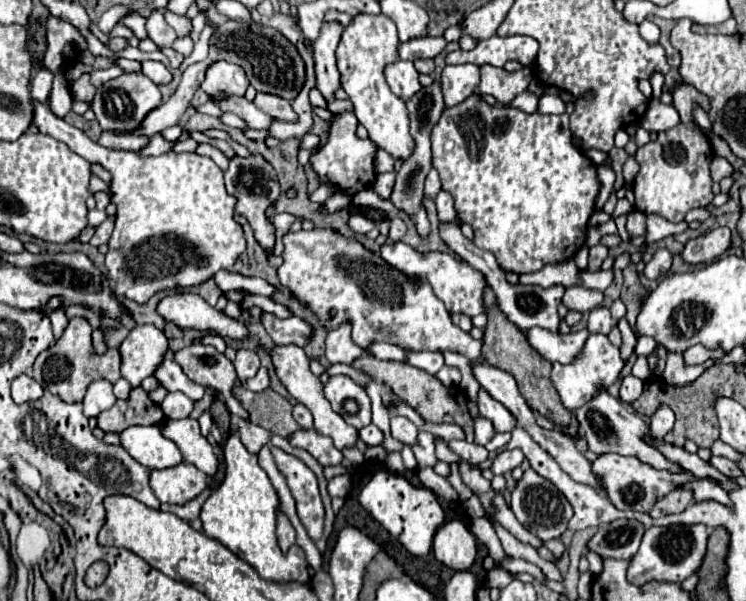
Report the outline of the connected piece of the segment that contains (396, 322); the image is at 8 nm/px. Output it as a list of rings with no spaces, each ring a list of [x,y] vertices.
[[[332,227],[286,233],[282,265],[276,273],[280,285],[288,287],[292,297],[308,307],[328,331],[350,323],[352,341],[362,349],[384,341],[410,351],[452,351],[472,361],[480,357],[482,343],[452,323],[448,309],[424,279],[402,275],[360,241],[346,239]]]

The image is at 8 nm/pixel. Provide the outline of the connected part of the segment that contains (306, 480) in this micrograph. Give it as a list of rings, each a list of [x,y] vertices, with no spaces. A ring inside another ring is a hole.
[[[270,447],[276,467],[286,477],[286,483],[296,499],[296,511],[302,521],[302,525],[308,531],[308,537],[312,541],[318,541],[322,537],[324,529],[324,507],[318,491],[316,475],[294,455],[284,453],[278,447]]]

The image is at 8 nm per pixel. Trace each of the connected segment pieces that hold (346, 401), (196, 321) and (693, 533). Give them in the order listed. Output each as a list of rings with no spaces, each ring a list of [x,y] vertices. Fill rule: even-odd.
[[[330,377],[324,383],[324,397],[348,425],[356,429],[370,425],[370,397],[350,377]]]
[[[172,293],[162,299],[158,305],[158,313],[176,323],[180,329],[196,329],[196,331],[214,331],[220,337],[230,339],[246,339],[248,327],[242,321],[230,319],[222,311],[210,307],[200,295],[194,293]]]
[[[670,525],[670,527],[650,527],[644,533],[642,545],[638,553],[632,557],[628,567],[628,581],[634,585],[644,585],[652,579],[682,583],[686,577],[698,571],[702,565],[702,555],[706,555],[708,543],[708,527],[706,525]]]

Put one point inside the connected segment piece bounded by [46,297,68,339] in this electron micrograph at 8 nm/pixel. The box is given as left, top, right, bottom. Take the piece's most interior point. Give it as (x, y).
(59, 320)

